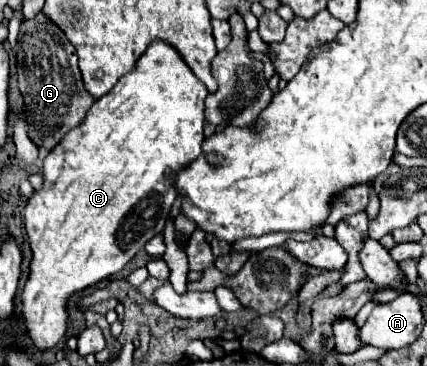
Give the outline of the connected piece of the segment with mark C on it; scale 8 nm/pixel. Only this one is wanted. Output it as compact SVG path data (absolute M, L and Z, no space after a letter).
M157 38L149 44L149 48L143 52L143 56L137 60L137 64L133 66L133 70L125 76L119 78L119 82L113 86L113 90L105 96L101 96L99 100L93 102L93 106L89 108L89 114L85 116L85 122L81 122L81 126L75 126L73 130L69 130L69 134L65 134L65 138L49 152L49 156L43 160L43 178L45 184L39 192L35 192L29 198L29 204L25 206L25 228L27 228L27 236L29 236L29 244L33 250L33 260L31 260L31 274L29 280L25 282L23 288L23 320L27 326L29 336L33 338L35 346L45 350L45 348L53 348L65 334L67 330L67 312L65 312L65 304L69 300L69 296L81 288L87 288L91 284L97 284L99 280L119 272L153 236L161 234L169 216L169 210L177 198L177 192L173 188L173 184L163 178L163 172L167 168L171 170L179 170L185 164L189 164L191 160L195 160L201 154L201 142L203 142L203 126L205 126L205 98L209 96L209 90L205 88L205 84L189 70L189 66L185 64L185 60L181 58L181 54L177 54L175 48L169 48L165 40Z

